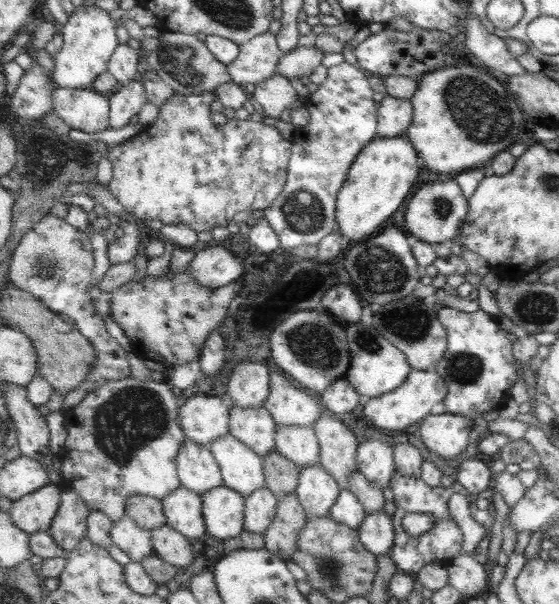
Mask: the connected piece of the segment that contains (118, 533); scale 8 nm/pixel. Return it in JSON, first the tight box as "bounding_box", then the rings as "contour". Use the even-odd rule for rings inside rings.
{"bounding_box":[111,514,155,562],"contour":[[[128,514],[113,523],[111,537],[113,544],[124,549],[133,561],[142,562],[147,556],[155,554],[151,531],[140,528]]]}

